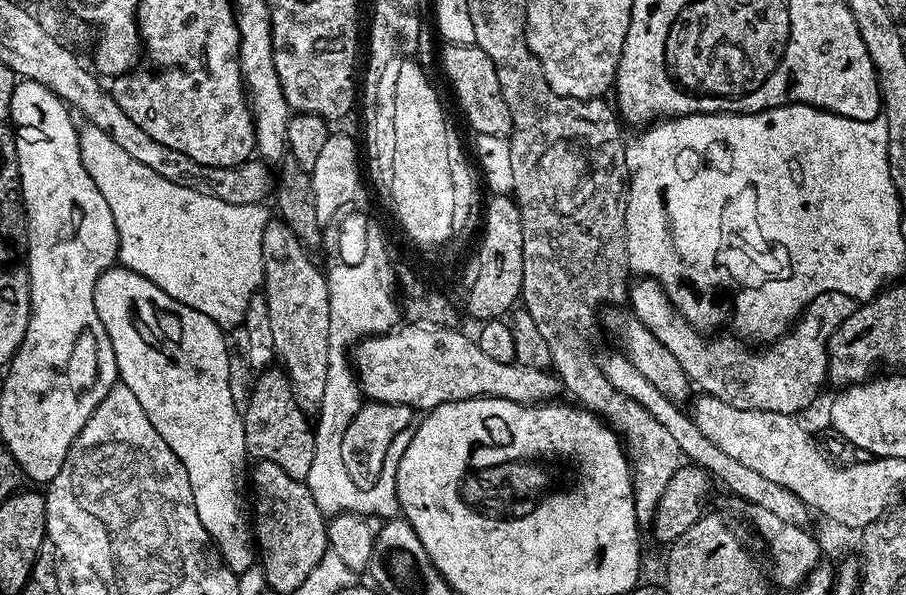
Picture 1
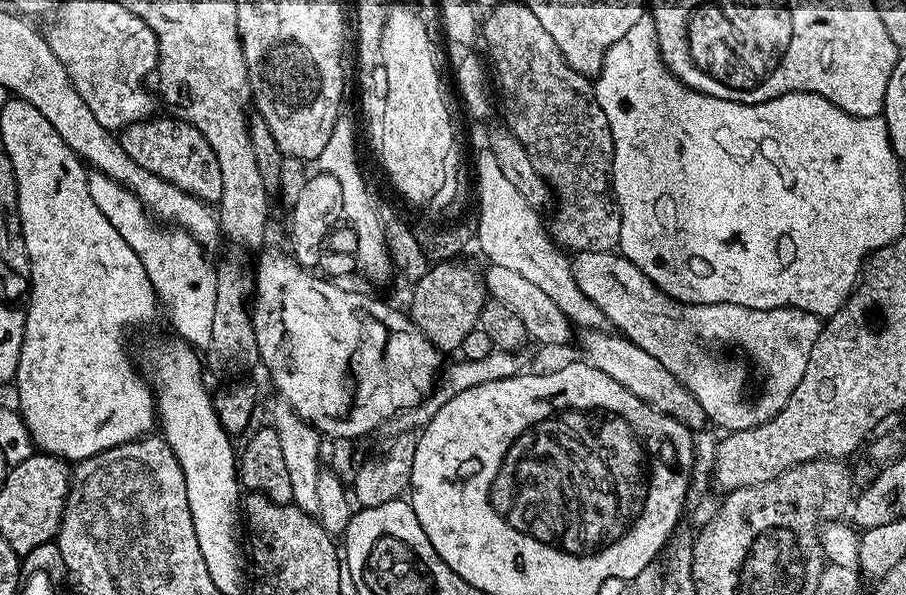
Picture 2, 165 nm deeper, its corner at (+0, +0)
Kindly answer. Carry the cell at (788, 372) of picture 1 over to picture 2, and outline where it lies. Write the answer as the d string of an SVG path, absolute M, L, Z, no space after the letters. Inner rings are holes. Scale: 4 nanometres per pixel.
M616 250L578 252L570 261L582 294L606 314L609 325L630 342L642 346L642 350L654 354L698 398L705 417L724 428L725 433L741 432L774 418L786 406L790 394L798 390L822 327L817 313L797 308L758 310L746 304L685 304L672 299ZM715 344L720 348L741 348L756 363L764 381L753 400L744 397L741 366L732 360L719 360L712 353Z

